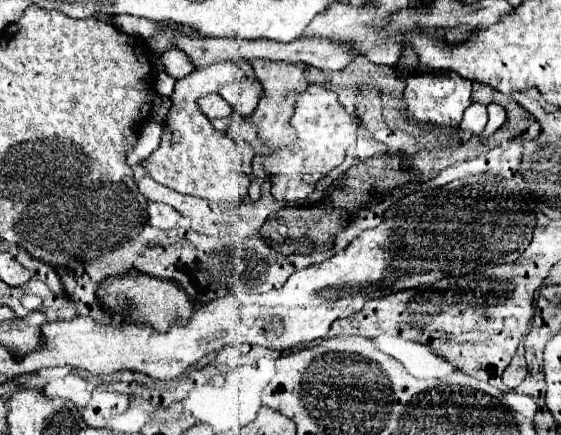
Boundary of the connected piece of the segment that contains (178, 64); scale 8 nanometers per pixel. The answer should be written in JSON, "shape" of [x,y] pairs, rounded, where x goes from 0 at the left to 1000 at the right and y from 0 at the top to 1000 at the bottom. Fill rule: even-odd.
{"shape":[[[316,108],[294,113],[291,126],[287,126],[287,140],[294,149],[294,168],[301,168],[308,182],[323,182],[323,177],[330,177],[344,163],[340,140],[333,136],[333,126]]]}

